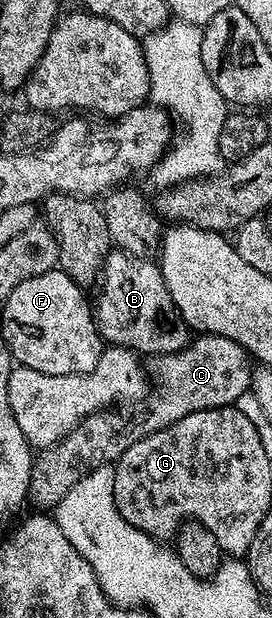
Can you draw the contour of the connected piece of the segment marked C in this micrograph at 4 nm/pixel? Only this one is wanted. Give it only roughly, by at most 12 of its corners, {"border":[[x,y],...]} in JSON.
{"border":[[196,336],[146,358],[132,413],[91,414],[38,450],[30,504],[51,511],[141,439],[234,406],[252,358]]}

